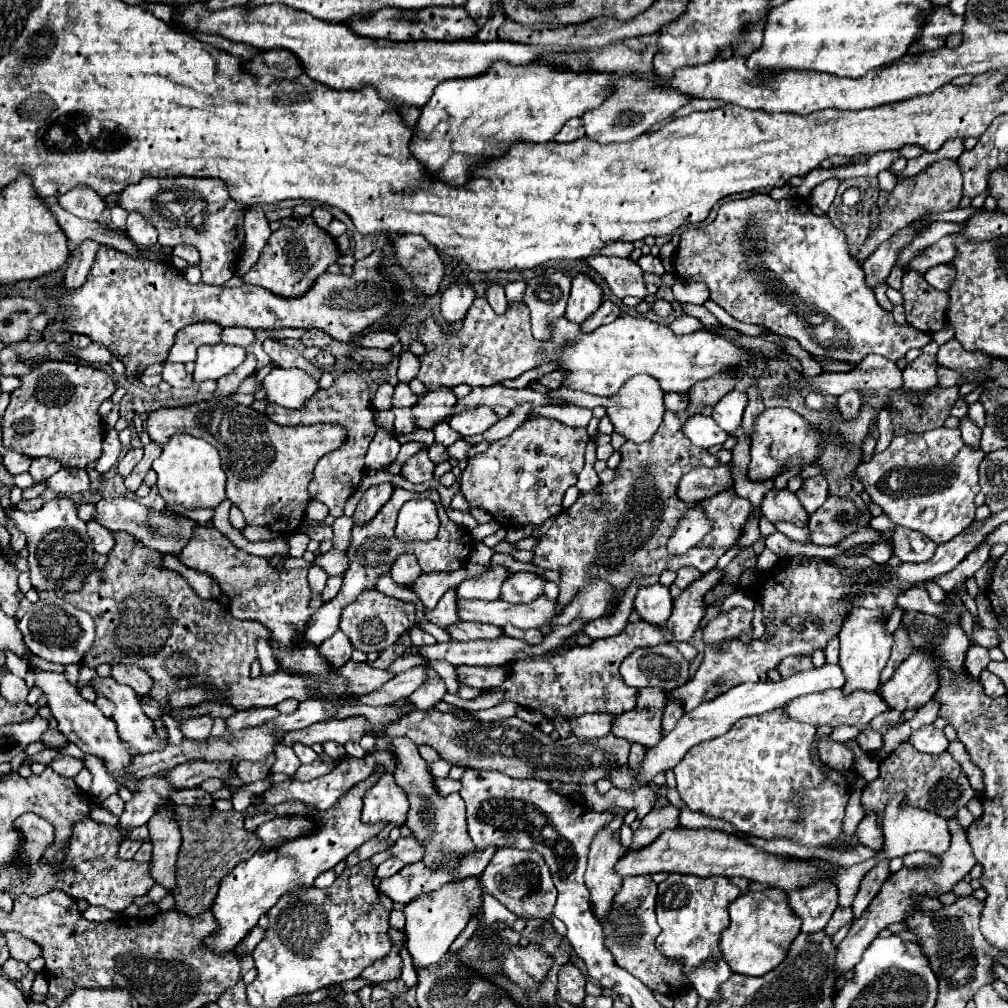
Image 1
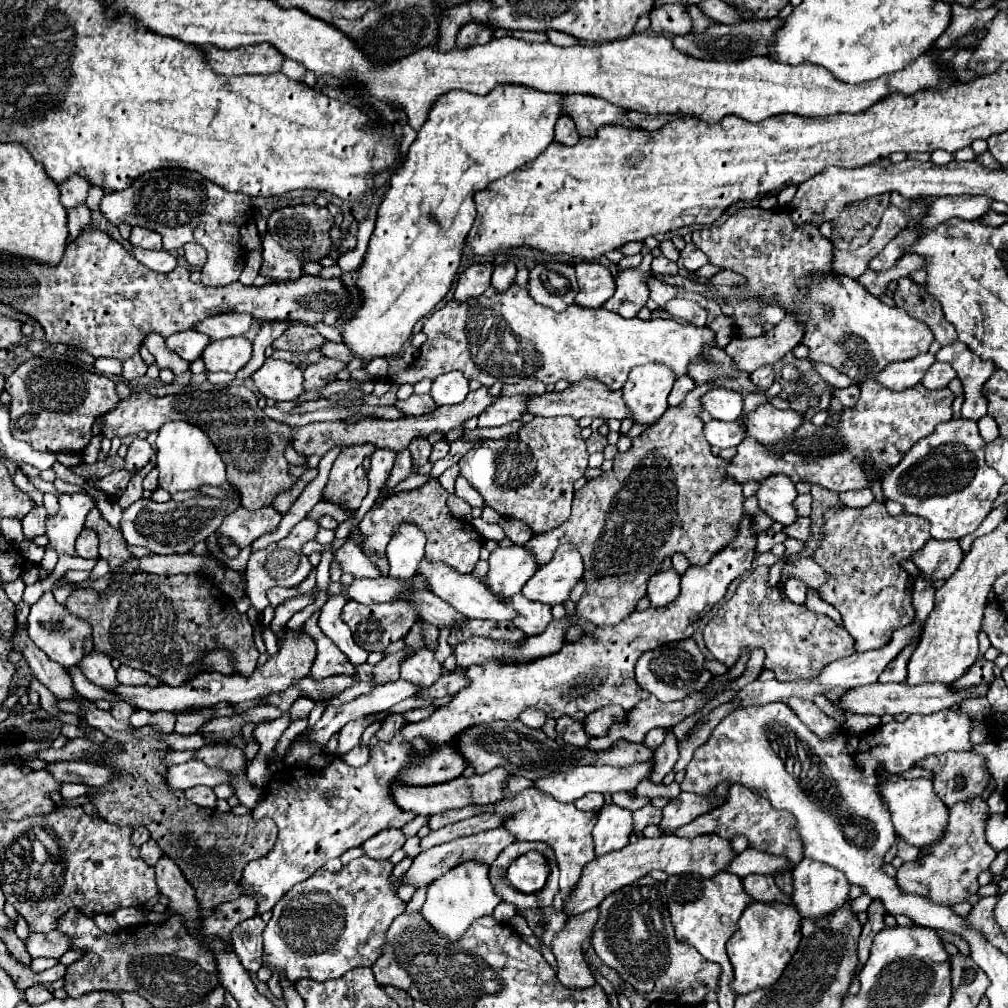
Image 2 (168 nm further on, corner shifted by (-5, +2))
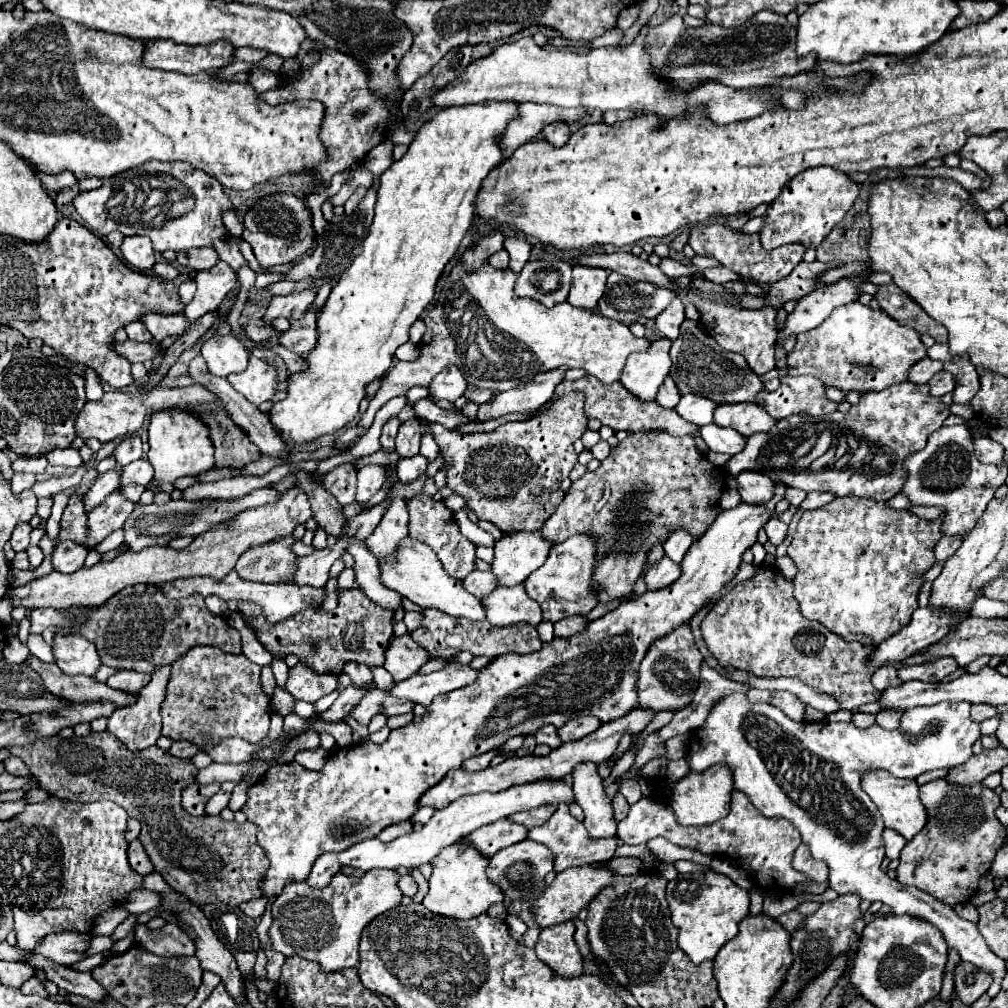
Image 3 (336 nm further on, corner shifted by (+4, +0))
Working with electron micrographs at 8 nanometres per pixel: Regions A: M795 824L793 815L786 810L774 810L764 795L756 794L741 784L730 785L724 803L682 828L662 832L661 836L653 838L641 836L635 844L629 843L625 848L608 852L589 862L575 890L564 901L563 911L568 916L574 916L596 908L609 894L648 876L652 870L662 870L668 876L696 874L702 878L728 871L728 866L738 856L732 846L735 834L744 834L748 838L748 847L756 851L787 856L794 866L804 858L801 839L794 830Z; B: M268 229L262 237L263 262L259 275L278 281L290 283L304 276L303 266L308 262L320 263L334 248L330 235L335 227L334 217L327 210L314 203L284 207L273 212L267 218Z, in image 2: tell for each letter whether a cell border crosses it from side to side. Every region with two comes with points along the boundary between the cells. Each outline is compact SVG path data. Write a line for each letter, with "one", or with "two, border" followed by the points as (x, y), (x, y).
A: two, border (671, 833), (685, 837), (693, 837), (704, 833), (716, 833), (731, 841)
B: one

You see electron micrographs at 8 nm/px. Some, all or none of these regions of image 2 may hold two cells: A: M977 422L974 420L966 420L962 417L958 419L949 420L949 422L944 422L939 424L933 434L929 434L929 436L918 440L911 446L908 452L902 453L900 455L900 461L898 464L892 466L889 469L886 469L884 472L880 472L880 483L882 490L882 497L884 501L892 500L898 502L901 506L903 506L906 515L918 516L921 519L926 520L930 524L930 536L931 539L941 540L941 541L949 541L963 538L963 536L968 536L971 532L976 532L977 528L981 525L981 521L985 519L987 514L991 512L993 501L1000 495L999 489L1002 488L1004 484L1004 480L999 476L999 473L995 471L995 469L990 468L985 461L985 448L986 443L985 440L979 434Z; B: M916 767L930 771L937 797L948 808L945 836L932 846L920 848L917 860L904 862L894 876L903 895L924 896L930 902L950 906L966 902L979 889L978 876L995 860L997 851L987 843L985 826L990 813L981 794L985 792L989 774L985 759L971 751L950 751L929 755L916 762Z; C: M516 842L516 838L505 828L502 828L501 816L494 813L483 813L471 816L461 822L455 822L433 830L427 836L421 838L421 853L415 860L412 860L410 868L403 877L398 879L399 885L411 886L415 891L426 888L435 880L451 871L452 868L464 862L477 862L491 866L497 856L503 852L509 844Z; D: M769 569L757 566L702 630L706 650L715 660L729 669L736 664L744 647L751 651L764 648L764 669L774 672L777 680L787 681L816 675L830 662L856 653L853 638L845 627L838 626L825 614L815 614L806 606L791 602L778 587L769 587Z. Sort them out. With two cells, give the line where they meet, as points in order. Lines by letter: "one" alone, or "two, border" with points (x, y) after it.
A: one
B: two, border (979, 796), (977, 795), (965, 801), (957, 801), (948, 809)
C: two, border (501, 827), (497, 826), (470, 835), (456, 837), (421, 851)
D: one

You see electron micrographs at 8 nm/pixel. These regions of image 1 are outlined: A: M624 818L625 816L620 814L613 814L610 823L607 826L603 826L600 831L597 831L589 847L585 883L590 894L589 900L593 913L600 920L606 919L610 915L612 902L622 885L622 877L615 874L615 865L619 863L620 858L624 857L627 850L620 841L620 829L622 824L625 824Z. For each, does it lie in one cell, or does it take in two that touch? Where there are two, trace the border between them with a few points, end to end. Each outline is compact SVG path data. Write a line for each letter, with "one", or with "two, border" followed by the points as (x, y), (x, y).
A: one

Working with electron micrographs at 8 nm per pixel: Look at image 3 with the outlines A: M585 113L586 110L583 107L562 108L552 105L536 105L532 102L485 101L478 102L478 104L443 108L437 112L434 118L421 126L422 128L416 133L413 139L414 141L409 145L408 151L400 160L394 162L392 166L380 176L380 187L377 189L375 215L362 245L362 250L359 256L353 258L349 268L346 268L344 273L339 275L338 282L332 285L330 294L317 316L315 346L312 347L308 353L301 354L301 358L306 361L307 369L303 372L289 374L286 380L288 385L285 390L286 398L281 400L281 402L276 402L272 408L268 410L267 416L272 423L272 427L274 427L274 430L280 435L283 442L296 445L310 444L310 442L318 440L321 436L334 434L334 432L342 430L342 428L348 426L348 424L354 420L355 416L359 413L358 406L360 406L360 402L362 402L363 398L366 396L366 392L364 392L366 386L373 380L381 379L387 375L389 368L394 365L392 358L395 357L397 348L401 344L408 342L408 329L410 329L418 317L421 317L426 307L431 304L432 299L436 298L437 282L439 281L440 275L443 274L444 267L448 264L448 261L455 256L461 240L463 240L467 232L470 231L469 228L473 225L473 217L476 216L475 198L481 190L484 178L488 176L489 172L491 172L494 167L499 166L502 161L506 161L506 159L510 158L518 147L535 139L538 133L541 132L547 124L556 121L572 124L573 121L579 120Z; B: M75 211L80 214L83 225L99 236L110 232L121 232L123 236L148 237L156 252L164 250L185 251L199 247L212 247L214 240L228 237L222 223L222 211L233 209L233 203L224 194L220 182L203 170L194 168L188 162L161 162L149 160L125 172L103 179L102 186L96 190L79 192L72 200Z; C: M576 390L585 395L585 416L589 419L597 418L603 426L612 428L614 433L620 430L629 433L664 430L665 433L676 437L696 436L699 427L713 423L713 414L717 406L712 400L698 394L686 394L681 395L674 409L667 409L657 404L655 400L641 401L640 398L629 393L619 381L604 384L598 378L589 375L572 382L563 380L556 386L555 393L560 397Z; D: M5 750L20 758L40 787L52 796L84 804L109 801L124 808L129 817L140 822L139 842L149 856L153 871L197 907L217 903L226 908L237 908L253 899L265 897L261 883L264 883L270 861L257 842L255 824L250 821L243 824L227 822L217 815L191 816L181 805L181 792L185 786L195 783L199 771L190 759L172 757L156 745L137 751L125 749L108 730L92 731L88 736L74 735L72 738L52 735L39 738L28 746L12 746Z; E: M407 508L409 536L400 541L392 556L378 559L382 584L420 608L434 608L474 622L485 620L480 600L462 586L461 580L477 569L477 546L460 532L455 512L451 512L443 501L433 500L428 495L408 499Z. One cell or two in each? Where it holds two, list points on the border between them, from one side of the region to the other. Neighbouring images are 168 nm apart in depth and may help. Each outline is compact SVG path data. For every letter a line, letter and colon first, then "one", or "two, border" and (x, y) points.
A: two, border (518, 103), (516, 114), (507, 122), (496, 139), (503, 160)
B: one
C: two, border (672, 409), (687, 421), (699, 426)
D: one
E: two, border (409, 536), (423, 541), (435, 554), (444, 571), (449, 576), (460, 581)

